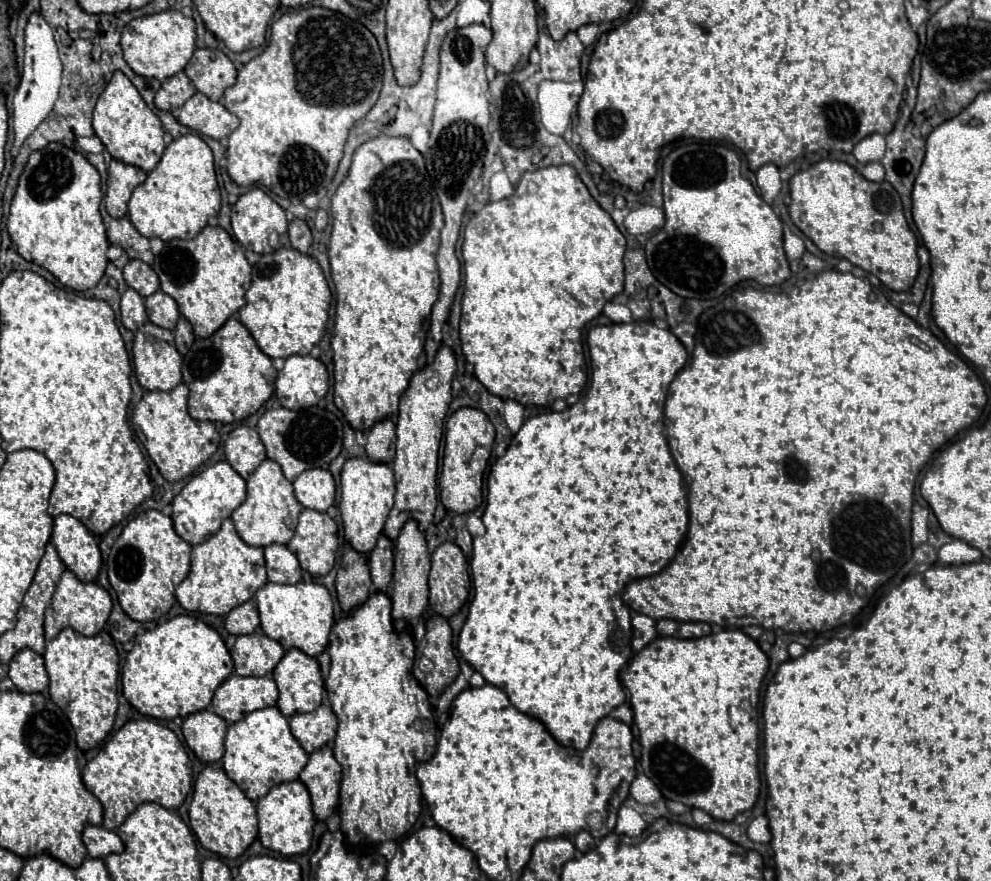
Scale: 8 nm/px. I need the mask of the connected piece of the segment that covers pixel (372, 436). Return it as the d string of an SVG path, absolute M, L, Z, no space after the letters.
M384 418L368 430L366 454L374 462L390 462L394 458L394 420Z

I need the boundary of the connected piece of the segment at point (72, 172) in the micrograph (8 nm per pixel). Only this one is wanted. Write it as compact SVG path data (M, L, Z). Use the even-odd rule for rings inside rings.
M56 142L48 144L42 150L32 152L20 176L18 190L10 204L10 216L8 216L8 232L10 238L14 240L14 246L18 248L18 254L24 260L36 262L38 266L50 270L56 276L56 280L68 288L80 292L94 288L106 270L108 264L106 250L110 246L100 216L100 202L102 202L100 174L80 152Z

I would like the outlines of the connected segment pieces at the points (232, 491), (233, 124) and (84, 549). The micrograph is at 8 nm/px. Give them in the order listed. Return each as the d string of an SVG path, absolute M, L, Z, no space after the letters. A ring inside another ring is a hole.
M216 462L190 478L182 492L172 500L172 520L174 530L192 546L206 542L214 532L218 532L224 518L228 518L234 508L246 500L246 480L226 462Z
M196 92L180 108L178 122L214 140L222 140L238 128L238 118L232 112L228 112L222 102L214 102L206 98L202 92Z
M60 514L54 518L52 542L66 564L82 582L94 582L102 566L102 554L96 536L74 516Z

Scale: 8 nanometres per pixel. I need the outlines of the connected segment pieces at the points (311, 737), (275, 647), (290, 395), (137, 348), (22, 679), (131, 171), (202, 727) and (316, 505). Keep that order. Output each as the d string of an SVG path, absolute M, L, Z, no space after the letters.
M322 704L314 712L294 714L290 716L288 722L290 722L292 734L296 736L296 740L302 744L302 748L308 754L332 742L336 736L336 726L338 726L338 718L328 704Z
M262 630L236 638L230 650L234 670L240 676L268 676L286 654L280 642L268 638Z
M290 356L276 378L276 396L284 408L308 408L328 392L328 370L312 356Z
M152 322L136 330L133 340L132 362L136 378L144 390L172 390L182 382L182 356L174 348L174 334Z
M30 648L20 650L8 664L8 676L20 692L44 692L48 688L48 674L40 654Z
M112 160L108 166L108 190L106 210L114 218L122 218L128 212L128 200L138 184L146 180L146 172L138 166Z
M202 710L184 718L182 734L188 748L206 764L218 762L224 752L228 722L212 710Z
M310 468L294 480L294 494L304 508L326 512L334 504L336 484L328 470Z

